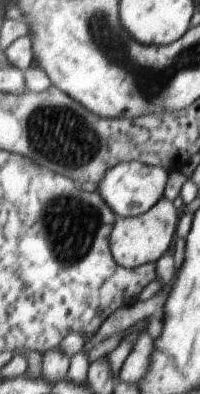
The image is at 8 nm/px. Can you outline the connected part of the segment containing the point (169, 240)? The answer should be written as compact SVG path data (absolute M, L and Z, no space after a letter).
M163 199L153 210L138 217L127 217L115 225L112 249L117 262L136 269L146 264L159 262L167 256L177 234L177 204L173 200Z

